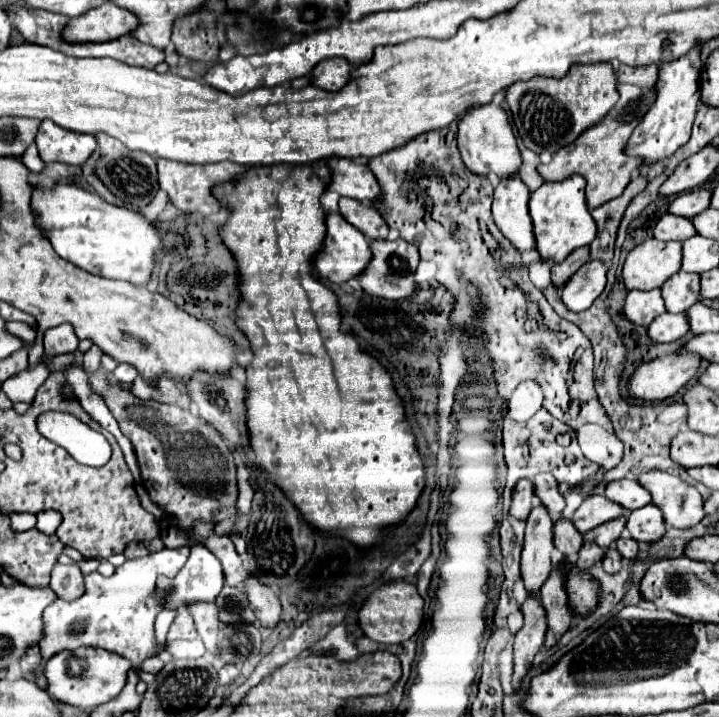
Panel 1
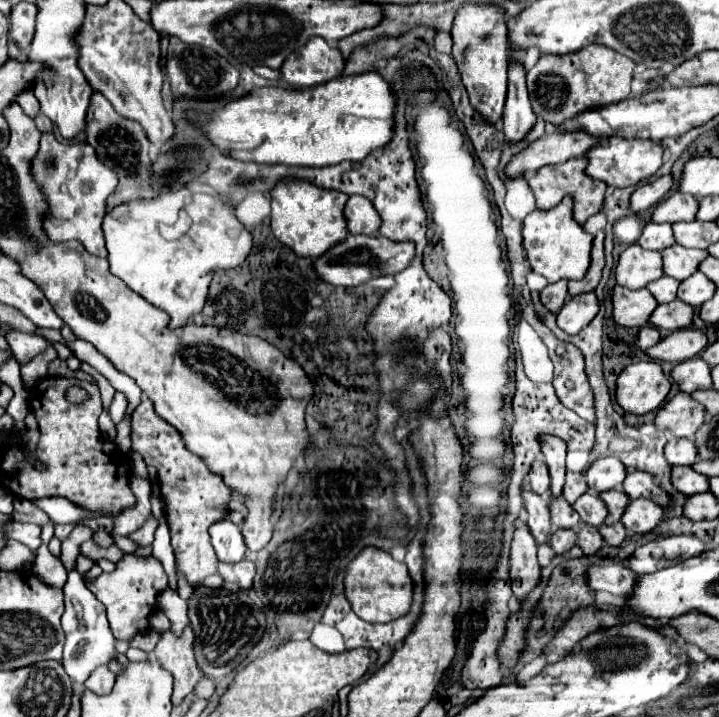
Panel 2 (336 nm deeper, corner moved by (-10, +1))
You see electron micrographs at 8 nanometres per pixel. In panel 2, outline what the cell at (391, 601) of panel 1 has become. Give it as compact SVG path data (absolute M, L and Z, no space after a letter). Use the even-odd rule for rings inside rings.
M365 548L349 562L345 576L345 596L351 602L353 612L365 622L391 622L409 614L413 602L413 580L407 572L405 562L397 562L389 552L377 548Z

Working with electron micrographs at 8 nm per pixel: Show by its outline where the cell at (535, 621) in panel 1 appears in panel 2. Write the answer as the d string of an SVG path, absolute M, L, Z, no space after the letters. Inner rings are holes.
M523 518L517 520L517 530L511 544L511 572L509 574L511 574L513 594L519 604L541 580L541 568L537 562L537 544L531 538Z

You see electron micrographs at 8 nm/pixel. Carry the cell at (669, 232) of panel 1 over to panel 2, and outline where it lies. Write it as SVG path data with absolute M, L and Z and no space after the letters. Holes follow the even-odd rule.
M649 222L645 228L643 228L643 234L639 238L639 244L647 250L665 250L669 248L671 244L675 242L673 238L673 232L671 232L671 226L669 224L655 224L655 222Z

